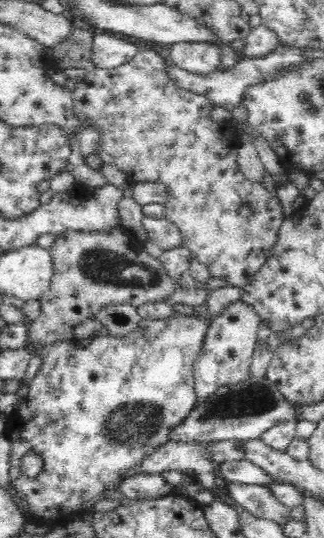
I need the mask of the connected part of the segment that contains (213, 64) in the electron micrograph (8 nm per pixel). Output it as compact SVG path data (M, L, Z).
M183 42L156 47L164 55L165 63L193 73L209 73L219 68L219 46L214 43Z

